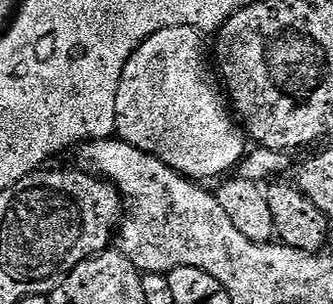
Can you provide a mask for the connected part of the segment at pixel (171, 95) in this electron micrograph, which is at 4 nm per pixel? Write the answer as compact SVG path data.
M173 29L170 31L157 31L155 35L151 35L146 41L142 41L140 43L140 46L136 48L135 51L132 52L132 56L128 58L128 62L124 65L124 72L120 75L120 87L116 91L116 135L119 136L119 138L123 139L124 142L129 143L131 147L137 147L139 151L144 151L147 153L147 155L153 155L156 159L161 159L164 164L166 164L168 167L173 167L175 171L179 171L181 175L185 177L191 177L193 180L196 181L204 181L200 179L212 179L215 177L215 175L223 176L225 173L223 171L228 171L237 166L243 160L245 154L246 154L246 146L244 147L244 143L246 144L246 135L245 132L242 130L241 124L237 122L237 120L234 118L231 111L228 110L227 106L222 105L222 99L221 96L218 94L217 88L214 86L214 79L213 76L210 74L210 67L209 64L206 62L206 51L204 48L204 51L202 48L200 48L200 43L202 43L201 36L197 35L194 31L181 31L179 29Z

